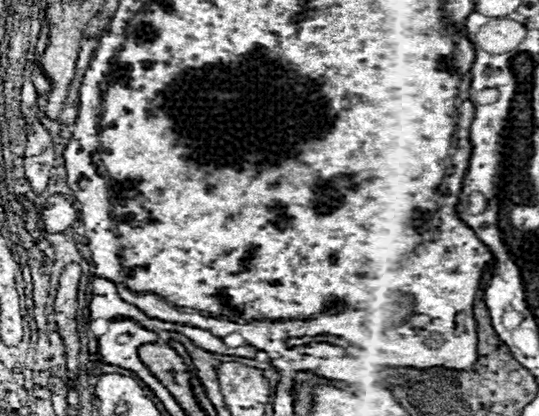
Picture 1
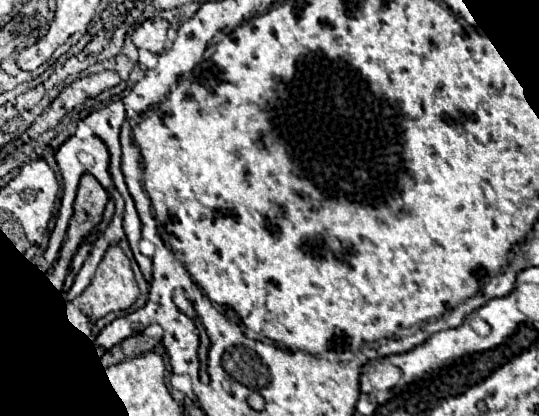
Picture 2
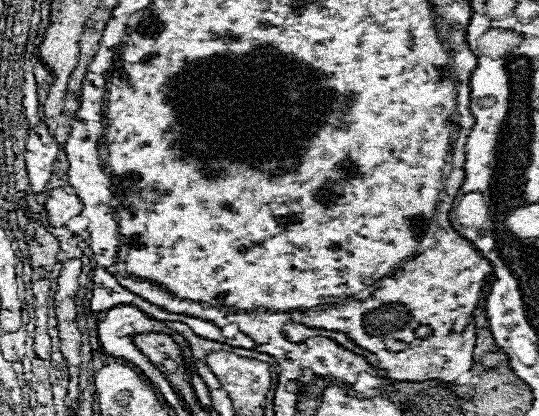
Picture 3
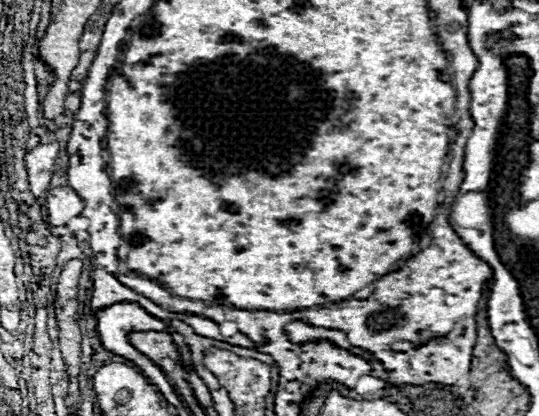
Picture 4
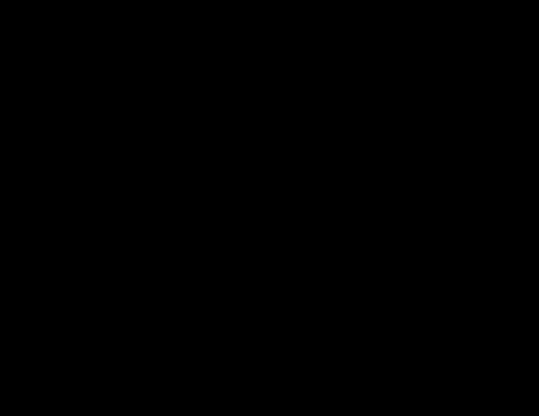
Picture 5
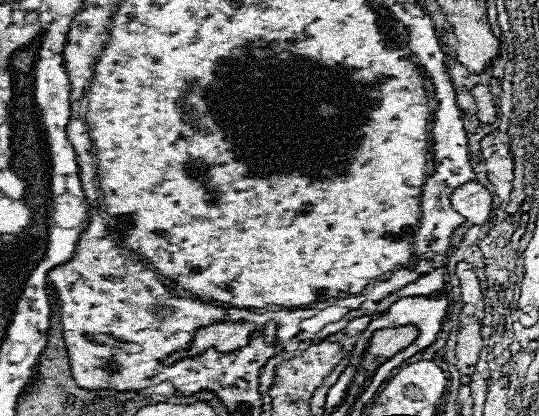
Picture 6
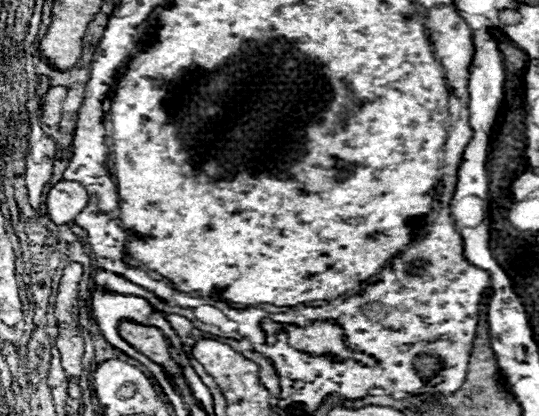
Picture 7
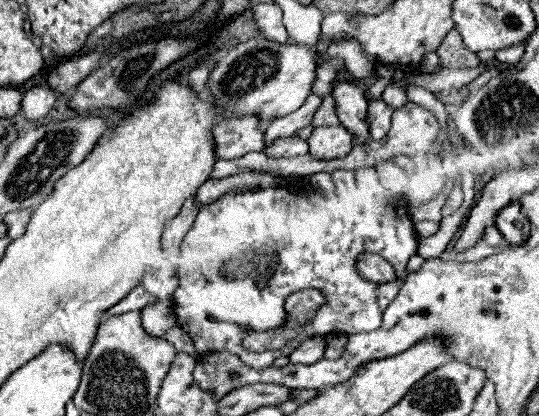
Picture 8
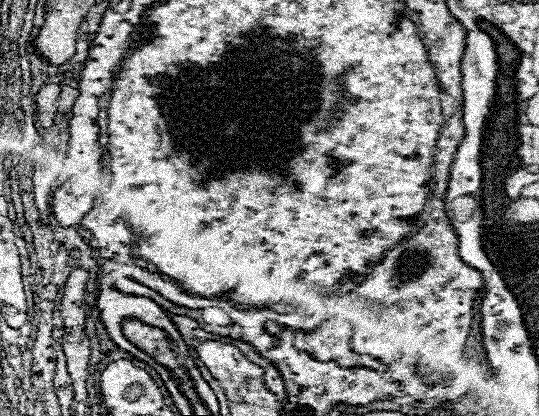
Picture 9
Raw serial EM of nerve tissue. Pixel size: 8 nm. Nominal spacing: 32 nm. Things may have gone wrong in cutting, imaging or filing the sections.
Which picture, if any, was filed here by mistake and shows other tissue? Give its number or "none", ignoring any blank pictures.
8

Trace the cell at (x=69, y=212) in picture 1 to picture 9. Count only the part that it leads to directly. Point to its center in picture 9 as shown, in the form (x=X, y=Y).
(x=73, y=201)

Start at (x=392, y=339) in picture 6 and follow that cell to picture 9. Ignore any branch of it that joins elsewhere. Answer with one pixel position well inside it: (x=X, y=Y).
(x=154, y=341)

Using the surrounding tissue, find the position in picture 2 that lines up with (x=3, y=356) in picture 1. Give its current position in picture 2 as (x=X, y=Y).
(x=2, y=69)

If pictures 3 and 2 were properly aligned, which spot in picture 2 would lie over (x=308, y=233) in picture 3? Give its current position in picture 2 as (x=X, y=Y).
(x=271, y=254)

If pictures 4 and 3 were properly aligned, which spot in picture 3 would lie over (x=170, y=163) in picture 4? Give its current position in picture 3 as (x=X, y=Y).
(x=170, y=163)

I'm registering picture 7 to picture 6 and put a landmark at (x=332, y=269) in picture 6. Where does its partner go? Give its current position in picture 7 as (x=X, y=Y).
(x=206, y=269)

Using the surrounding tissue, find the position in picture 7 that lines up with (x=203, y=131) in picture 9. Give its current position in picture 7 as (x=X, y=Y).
(x=209, y=134)

